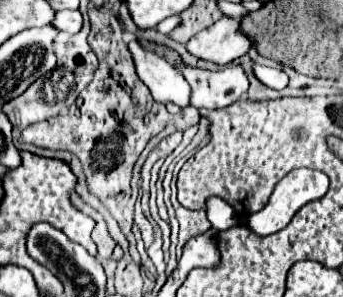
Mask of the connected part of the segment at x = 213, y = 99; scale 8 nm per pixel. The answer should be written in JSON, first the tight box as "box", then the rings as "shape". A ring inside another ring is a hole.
{"box":[141,41,249,109],"shape":[[[141,41],[141,45],[145,49],[151,49],[153,53],[159,53],[163,55],[163,59],[167,59],[169,63],[173,63],[175,67],[179,67],[181,75],[189,81],[191,85],[191,105],[197,107],[197,109],[221,109],[221,107],[227,107],[231,103],[235,103],[239,97],[243,97],[249,89],[249,77],[245,73],[245,69],[241,65],[231,65],[231,67],[225,67],[223,71],[219,73],[213,73],[213,71],[205,71],[205,69],[197,69],[197,67],[189,67],[183,63],[183,59],[179,57],[177,51],[173,51],[171,47],[167,45],[161,45],[161,43],[151,43],[151,41]]]}

